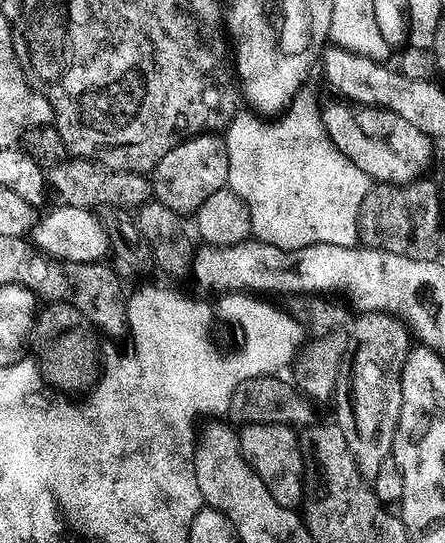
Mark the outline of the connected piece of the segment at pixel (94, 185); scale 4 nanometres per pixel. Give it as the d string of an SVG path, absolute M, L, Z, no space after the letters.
M67 159L52 167L46 173L46 183L49 192L58 196L58 205L71 205L91 211L98 211L103 206L134 211L154 196L154 186L147 174L108 169L105 165L99 165L97 161L85 159Z

